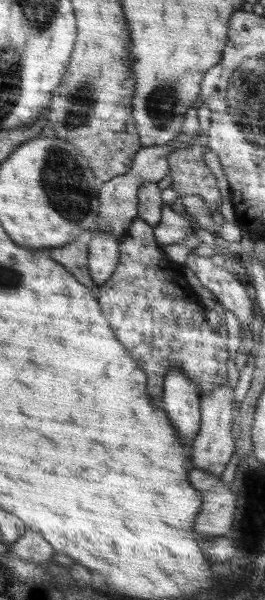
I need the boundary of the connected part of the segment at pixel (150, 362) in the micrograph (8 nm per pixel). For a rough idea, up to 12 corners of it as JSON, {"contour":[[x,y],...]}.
{"contour":[[140,217],[95,289],[163,407],[166,371],[227,384],[227,340]]}

